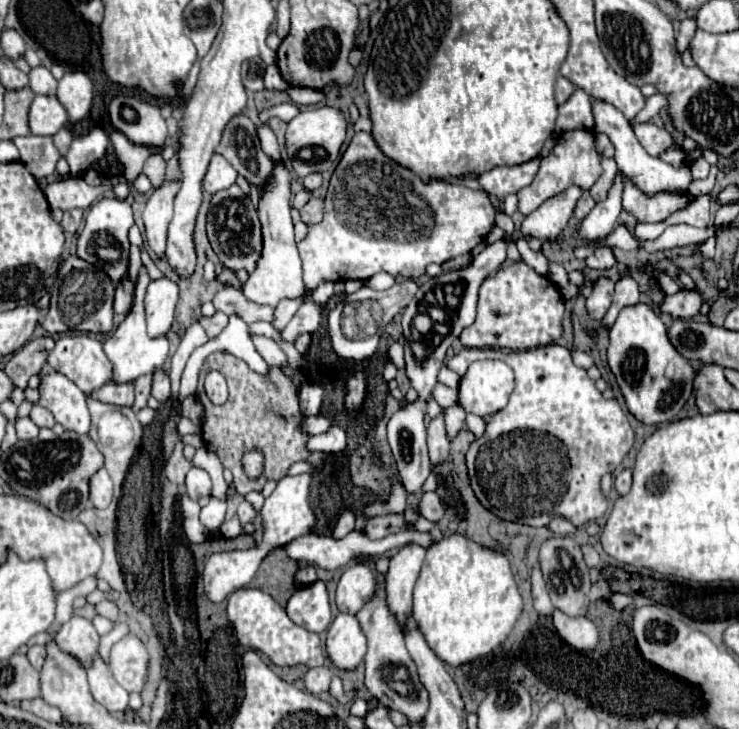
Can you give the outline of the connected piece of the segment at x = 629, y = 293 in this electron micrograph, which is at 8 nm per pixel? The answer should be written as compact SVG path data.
M623 271L619 281L615 283L615 295L613 295L613 305L609 307L605 319L603 319L603 327L611 327L613 319L617 319L617 313L621 311L621 307L625 305L633 305L639 301L639 285L635 281L635 277L629 271Z

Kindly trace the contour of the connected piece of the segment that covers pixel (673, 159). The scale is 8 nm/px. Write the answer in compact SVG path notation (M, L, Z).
M675 147L675 149L669 149L669 151L661 153L659 157L665 159L665 161L669 161L669 163L673 163L673 165L681 165L681 163L685 163L687 153L685 153L681 147Z

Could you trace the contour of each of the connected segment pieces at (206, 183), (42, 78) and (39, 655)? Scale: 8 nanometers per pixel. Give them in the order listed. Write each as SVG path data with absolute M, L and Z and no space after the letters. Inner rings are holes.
M213 155L211 157L211 163L207 167L207 173L205 173L205 179L203 179L203 189L207 193L217 193L221 189L227 189L235 183L237 179L237 171L235 167L221 155Z
M35 67L29 73L29 87L33 93L43 93L43 95L55 95L57 91L57 79L51 75L47 67Z
M33 645L33 647L29 649L27 657L29 657L29 661L33 663L33 667L39 671L39 669L43 667L43 663L45 663L45 657L47 657L47 649L45 649L43 645Z

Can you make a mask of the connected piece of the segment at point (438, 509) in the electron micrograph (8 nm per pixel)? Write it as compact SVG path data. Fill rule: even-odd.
M425 493L423 499L421 499L421 509L419 509L419 513L421 513L421 517L437 523L437 521L441 521L443 515L445 515L445 505L443 505L443 501L439 499L437 493Z

